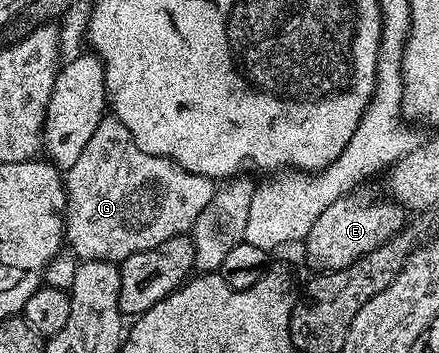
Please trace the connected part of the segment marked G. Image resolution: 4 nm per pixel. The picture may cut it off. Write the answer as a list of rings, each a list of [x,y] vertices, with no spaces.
[[[106,115],[102,119],[102,123],[98,123],[98,128],[95,129],[90,143],[86,143],[86,147],[82,150],[82,155],[78,159],[78,163],[74,163],[74,167],[66,170],[64,191],[68,195],[68,203],[64,207],[64,236],[66,238],[67,248],[80,261],[110,261],[113,263],[125,261],[127,257],[134,255],[138,251],[146,251],[150,247],[158,247],[158,243],[166,243],[166,239],[187,234],[191,230],[193,223],[198,219],[198,215],[202,215],[202,210],[206,208],[206,203],[210,203],[210,199],[216,193],[216,190],[217,186],[214,184],[213,178],[194,175],[190,171],[186,171],[178,163],[174,163],[168,157],[150,155],[146,151],[142,151],[142,147],[138,147],[138,143],[134,143],[130,131],[126,131],[124,124],[116,117]]]

